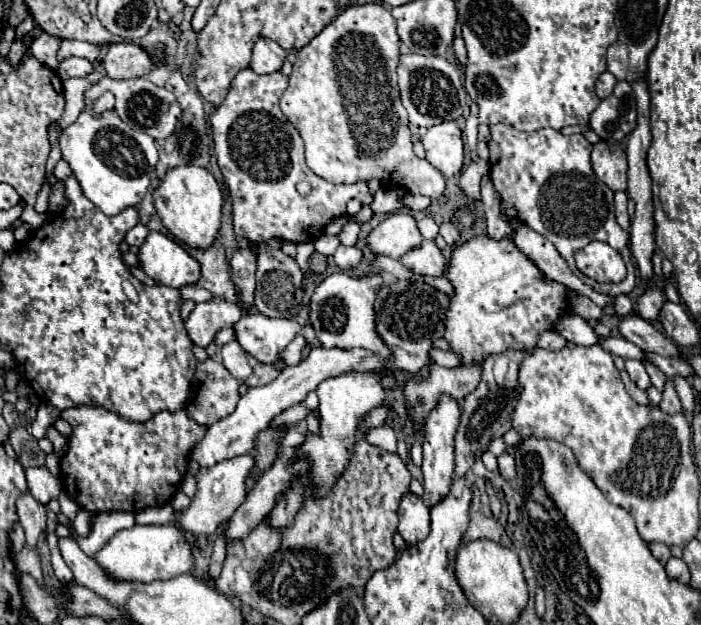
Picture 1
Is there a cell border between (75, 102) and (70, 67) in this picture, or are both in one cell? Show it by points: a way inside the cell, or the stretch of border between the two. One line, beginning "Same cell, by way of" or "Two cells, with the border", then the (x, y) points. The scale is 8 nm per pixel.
Two cells, with the border (62, 81), (71, 78), (88, 76), (93, 71), (93, 63)

